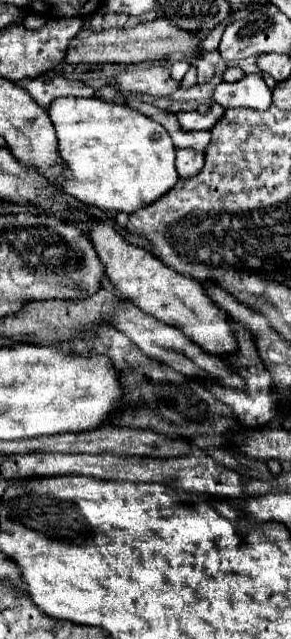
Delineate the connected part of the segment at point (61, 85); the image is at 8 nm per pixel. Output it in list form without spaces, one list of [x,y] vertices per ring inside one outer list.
[[[57,76],[57,78],[39,78],[39,80],[21,80],[19,84],[33,96],[33,100],[41,108],[47,108],[47,104],[51,104],[51,100],[55,100],[59,96],[91,98],[95,94],[95,90],[91,86],[87,86],[79,80],[65,80],[61,76]]]

